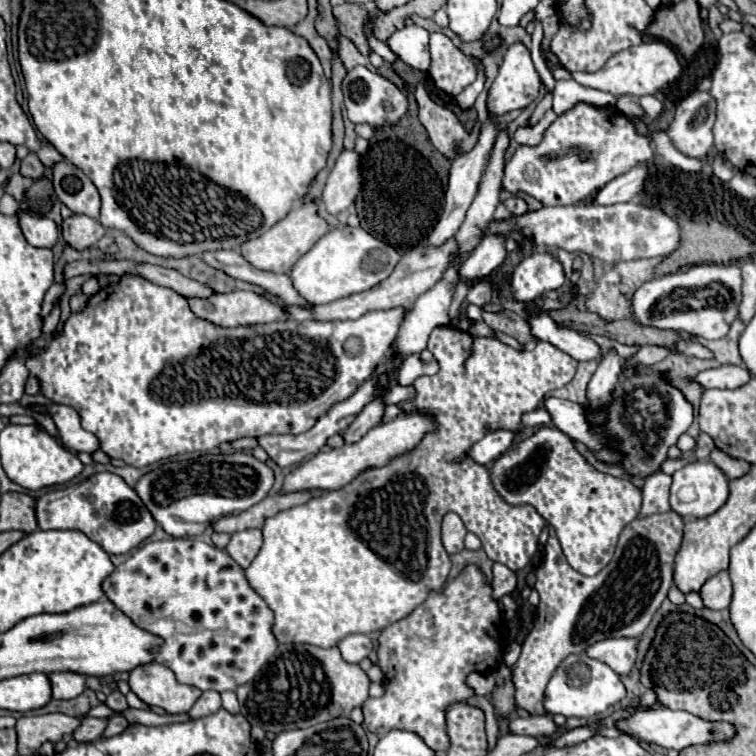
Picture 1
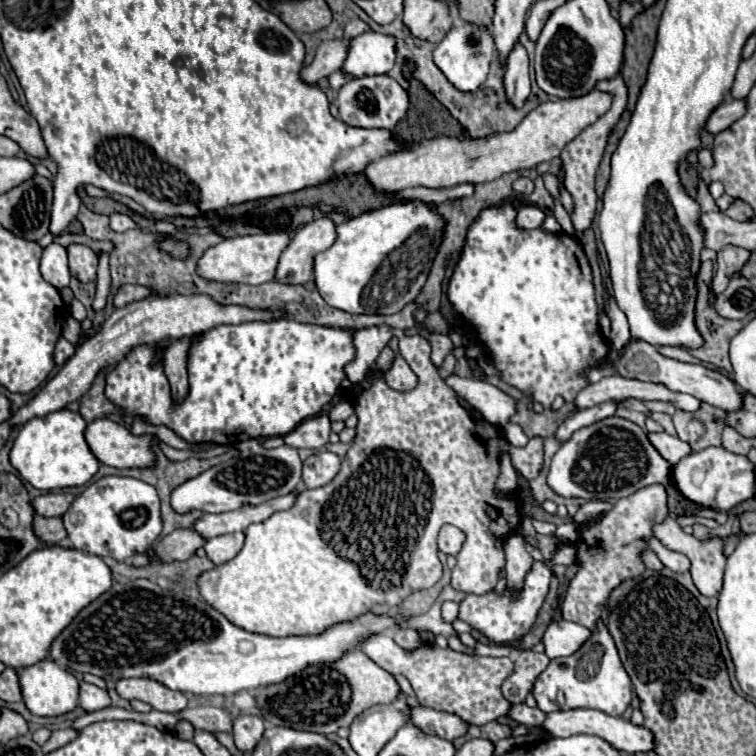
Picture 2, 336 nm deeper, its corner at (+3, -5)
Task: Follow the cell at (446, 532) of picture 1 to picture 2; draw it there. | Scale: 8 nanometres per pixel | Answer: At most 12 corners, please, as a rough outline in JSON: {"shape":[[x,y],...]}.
{"shape":[[444,524],[438,548],[458,554],[466,536],[460,528]]}

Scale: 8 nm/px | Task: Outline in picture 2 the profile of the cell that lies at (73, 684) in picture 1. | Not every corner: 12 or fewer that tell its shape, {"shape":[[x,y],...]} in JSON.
{"shape":[[80,684],[80,706],[86,712],[112,704],[106,688]]}

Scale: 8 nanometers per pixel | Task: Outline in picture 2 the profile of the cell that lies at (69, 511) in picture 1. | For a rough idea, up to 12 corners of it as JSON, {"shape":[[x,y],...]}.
{"shape":[[92,482],[62,516],[74,548],[118,562],[162,532],[150,484]]}

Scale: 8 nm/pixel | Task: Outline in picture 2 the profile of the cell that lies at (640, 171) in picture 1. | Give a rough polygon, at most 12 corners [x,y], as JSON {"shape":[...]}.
{"shape":[[744,98],[726,100],[712,112],[706,130],[722,132],[746,112]]}

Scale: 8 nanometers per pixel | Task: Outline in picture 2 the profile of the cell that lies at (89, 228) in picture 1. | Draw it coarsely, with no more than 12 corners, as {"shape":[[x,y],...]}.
{"shape":[[84,244],[68,246],[68,266],[80,282],[94,282],[98,256]]}

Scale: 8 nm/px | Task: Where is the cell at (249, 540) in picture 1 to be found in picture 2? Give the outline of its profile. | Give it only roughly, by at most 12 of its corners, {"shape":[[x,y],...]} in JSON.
{"shape":[[222,534],[204,544],[218,566],[242,550],[244,534]]}

